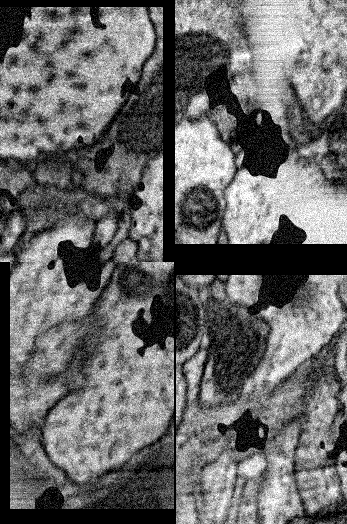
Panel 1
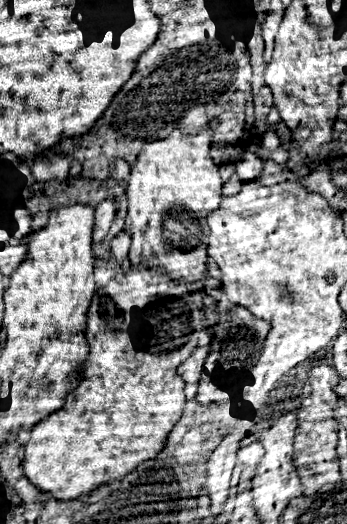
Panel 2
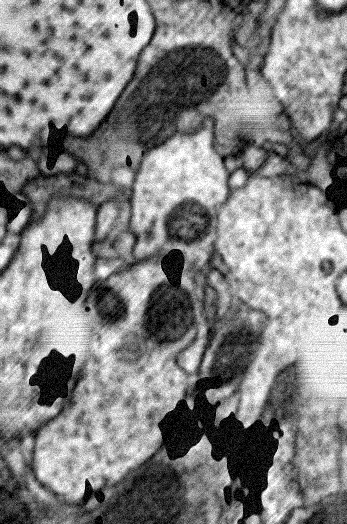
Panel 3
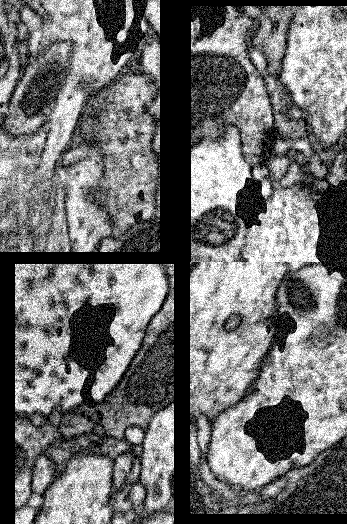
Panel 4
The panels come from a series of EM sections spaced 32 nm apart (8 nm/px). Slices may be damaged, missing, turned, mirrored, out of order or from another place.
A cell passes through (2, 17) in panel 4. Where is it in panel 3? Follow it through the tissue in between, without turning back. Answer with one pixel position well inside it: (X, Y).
(130, 390)

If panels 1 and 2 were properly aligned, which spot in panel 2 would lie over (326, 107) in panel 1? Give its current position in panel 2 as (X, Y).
(316, 140)

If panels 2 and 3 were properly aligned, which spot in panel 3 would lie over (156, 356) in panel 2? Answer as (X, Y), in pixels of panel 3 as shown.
(158, 344)

